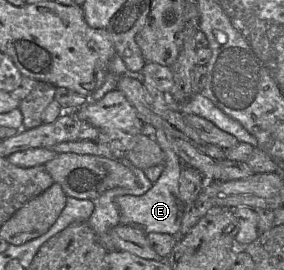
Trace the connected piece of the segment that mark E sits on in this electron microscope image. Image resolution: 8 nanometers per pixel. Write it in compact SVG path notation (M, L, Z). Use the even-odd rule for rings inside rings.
M153 129L150 130L150 134L165 154L163 172L159 179L143 195L123 195L116 198L116 204L120 212L120 223L132 226L145 235L151 232L158 232L178 236L185 206L179 192L180 174L185 165L172 148L172 139L174 137L169 132L165 132L163 129Z

